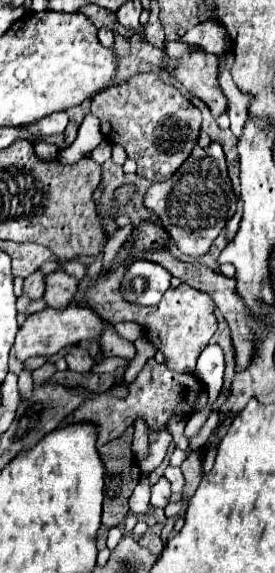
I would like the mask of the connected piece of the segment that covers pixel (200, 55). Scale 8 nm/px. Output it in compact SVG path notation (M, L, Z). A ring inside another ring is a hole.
M198 51L188 57L170 59L168 73L176 77L188 93L202 99L214 117L220 117L228 111L228 99L218 83L218 57Z

